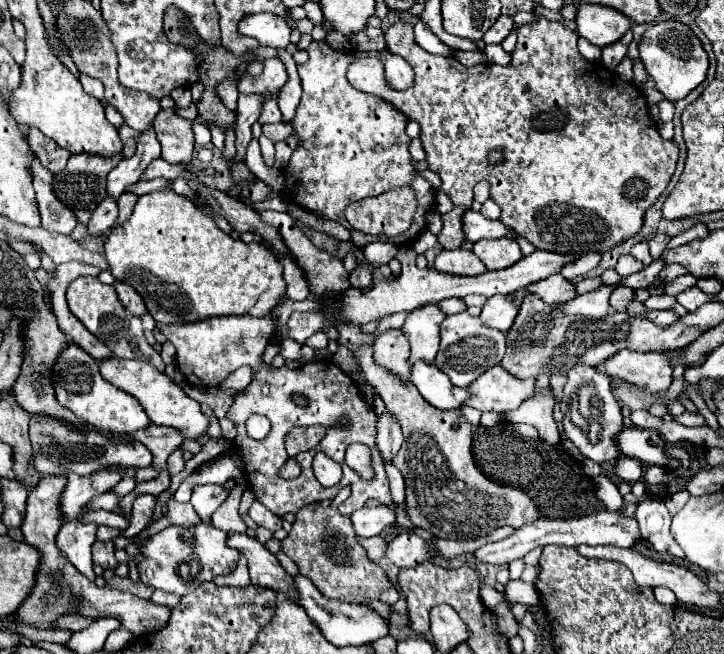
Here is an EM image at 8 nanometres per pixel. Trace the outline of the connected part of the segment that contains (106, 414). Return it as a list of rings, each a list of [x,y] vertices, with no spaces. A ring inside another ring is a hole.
[[[68,342],[68,346],[60,352],[60,360],[56,360],[56,368],[52,368],[52,374],[54,374],[52,378],[54,394],[60,406],[72,410],[88,424],[104,430],[116,430],[116,432],[128,432],[128,434],[144,426],[150,426],[148,416],[144,414],[140,402],[136,402],[132,394],[124,394],[124,390],[116,390],[116,386],[112,386],[110,382],[104,382],[98,370],[98,360],[86,354],[74,342]]]

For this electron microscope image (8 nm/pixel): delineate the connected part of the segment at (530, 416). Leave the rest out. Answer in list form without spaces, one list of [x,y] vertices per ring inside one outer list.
[[[550,390],[550,394],[536,394],[534,398],[526,398],[524,404],[520,404],[520,408],[506,412],[506,418],[510,422],[532,424],[540,432],[542,440],[546,440],[548,444],[558,444],[560,432],[552,418],[554,406],[556,406],[556,396]]]

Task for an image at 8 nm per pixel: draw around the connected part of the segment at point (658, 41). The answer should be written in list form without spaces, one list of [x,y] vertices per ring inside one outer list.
[[[666,20],[666,22],[652,24],[644,32],[638,48],[640,48],[640,58],[646,66],[646,72],[650,74],[650,78],[654,80],[662,96],[670,102],[684,98],[690,90],[694,90],[706,78],[708,56],[702,48],[702,42],[696,38],[696,34],[686,24],[678,20]]]

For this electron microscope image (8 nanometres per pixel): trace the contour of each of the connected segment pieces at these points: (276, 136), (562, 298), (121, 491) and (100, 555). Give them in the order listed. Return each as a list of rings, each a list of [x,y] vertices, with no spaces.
[[[280,122],[277,124],[264,124],[262,126],[262,133],[273,143],[285,140],[293,133],[293,128],[289,123]]]
[[[552,274],[532,286],[528,286],[528,292],[530,294],[536,294],[538,298],[542,298],[544,302],[568,302],[568,300],[574,300],[578,294],[576,294],[576,284],[566,280],[562,274]]]
[[[127,468],[122,471],[122,478],[120,482],[112,489],[112,491],[122,498],[130,493],[135,488],[135,473],[136,468]]]
[[[94,542],[92,546],[92,556],[94,564],[100,564],[104,570],[106,568],[116,568],[116,556],[114,556],[114,544],[112,542]]]

